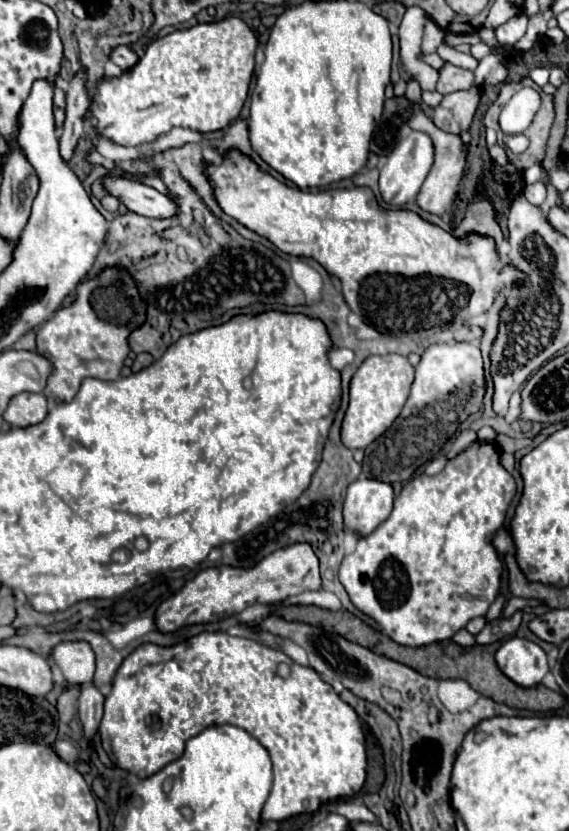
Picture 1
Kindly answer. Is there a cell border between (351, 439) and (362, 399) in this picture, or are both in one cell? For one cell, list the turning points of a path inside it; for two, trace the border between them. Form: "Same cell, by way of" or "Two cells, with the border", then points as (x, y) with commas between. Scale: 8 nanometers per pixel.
Same cell, by way of (351, 435)

